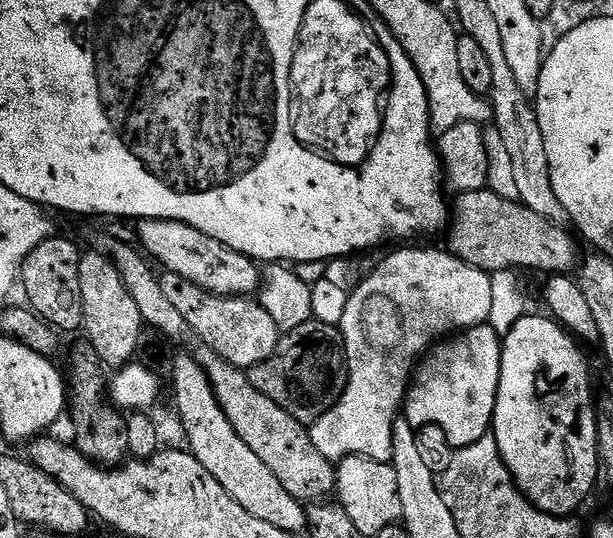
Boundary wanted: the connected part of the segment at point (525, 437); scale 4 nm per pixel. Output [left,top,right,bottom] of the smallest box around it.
[491,314,597,516]

